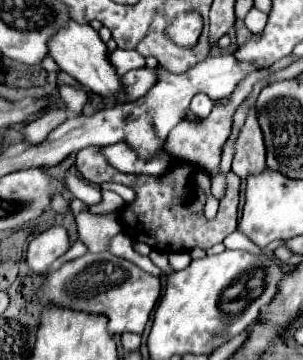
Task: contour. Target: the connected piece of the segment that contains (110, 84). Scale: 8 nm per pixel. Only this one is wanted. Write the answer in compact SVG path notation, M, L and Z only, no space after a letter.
M70 20L66 24L68 26L62 26L62 30L58 30L58 34L54 34L54 38L50 38L48 54L54 58L54 62L58 64L58 68L62 72L76 78L84 88L90 88L90 92L96 92L102 98L116 96L118 90L122 90L120 88L120 76L116 74L114 66L110 64L108 48L100 40L98 32L92 26L78 24L74 20Z

